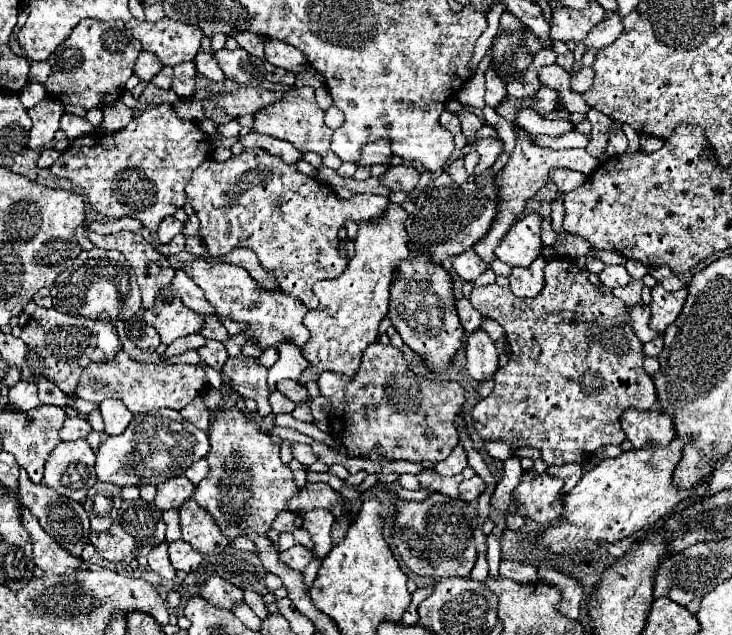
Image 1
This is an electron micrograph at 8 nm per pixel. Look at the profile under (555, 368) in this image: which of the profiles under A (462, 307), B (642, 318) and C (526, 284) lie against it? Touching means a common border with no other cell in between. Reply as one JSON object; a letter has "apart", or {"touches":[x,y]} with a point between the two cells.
{"A":{"touches":[475,308]},"B":{"touches":[631,326]},"C":{"touches":[537,293]}}

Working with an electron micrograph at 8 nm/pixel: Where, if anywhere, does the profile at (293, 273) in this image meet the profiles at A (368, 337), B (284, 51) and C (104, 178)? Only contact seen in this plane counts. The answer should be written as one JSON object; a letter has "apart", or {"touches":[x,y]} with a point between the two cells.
{"A":{"touches":[324,280]},"B":"apart","C":{"touches":[191,176]}}

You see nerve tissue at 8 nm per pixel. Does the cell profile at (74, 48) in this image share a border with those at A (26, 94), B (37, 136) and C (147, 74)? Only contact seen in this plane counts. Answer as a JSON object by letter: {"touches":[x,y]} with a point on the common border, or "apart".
{"A":{"touches":[44,89]},"B":{"touches":[57,99]},"C":{"touches":[135,61]}}

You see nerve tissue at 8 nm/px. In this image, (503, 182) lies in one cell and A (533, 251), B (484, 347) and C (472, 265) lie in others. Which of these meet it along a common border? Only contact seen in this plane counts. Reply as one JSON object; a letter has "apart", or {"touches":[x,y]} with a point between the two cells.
{"A":{"touches":[504,235]},"B":"apart","C":{"touches":[480,257]}}

